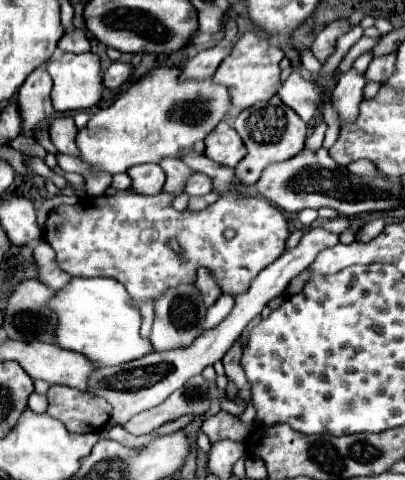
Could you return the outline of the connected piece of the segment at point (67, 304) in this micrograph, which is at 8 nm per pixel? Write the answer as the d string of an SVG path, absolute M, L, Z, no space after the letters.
M73 277L65 287L53 293L49 309L57 313L57 329L53 331L55 345L85 355L95 367L121 365L151 351L151 343L139 335L139 309L131 303L125 287L115 279Z

